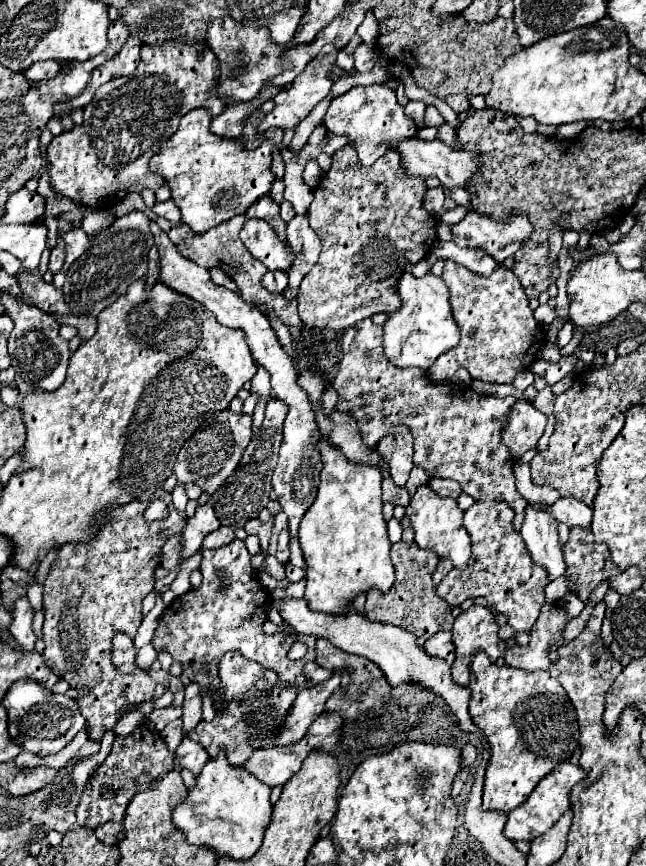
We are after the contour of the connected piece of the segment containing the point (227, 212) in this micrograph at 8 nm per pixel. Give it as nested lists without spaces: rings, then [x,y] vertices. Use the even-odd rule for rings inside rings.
[[[204,107],[192,109],[180,121],[178,131],[170,141],[150,159],[150,169],[166,179],[172,189],[172,199],[182,211],[182,221],[190,225],[194,233],[206,233],[208,229],[246,213],[246,209],[262,195],[270,191],[272,181],[272,141],[264,139],[256,149],[246,149],[240,139],[216,137],[210,131],[212,113]]]

